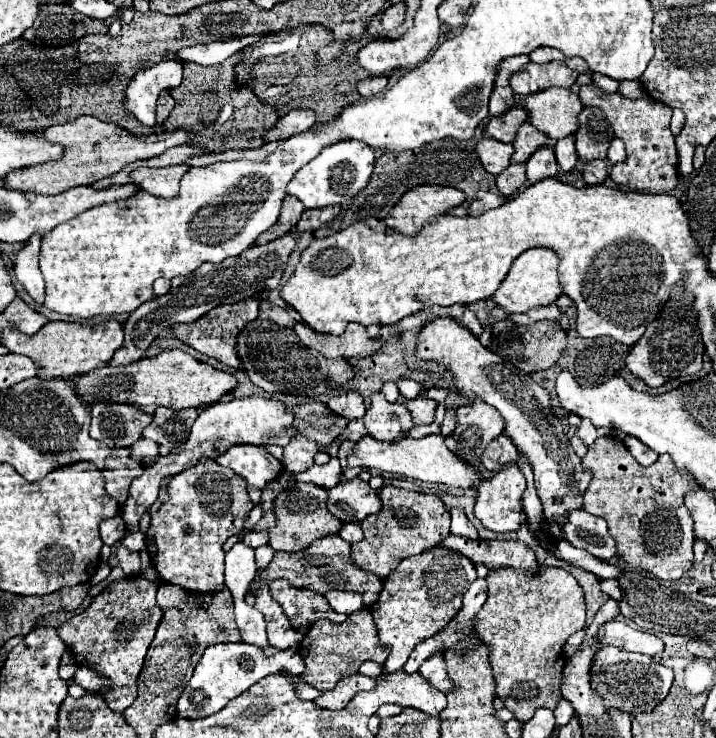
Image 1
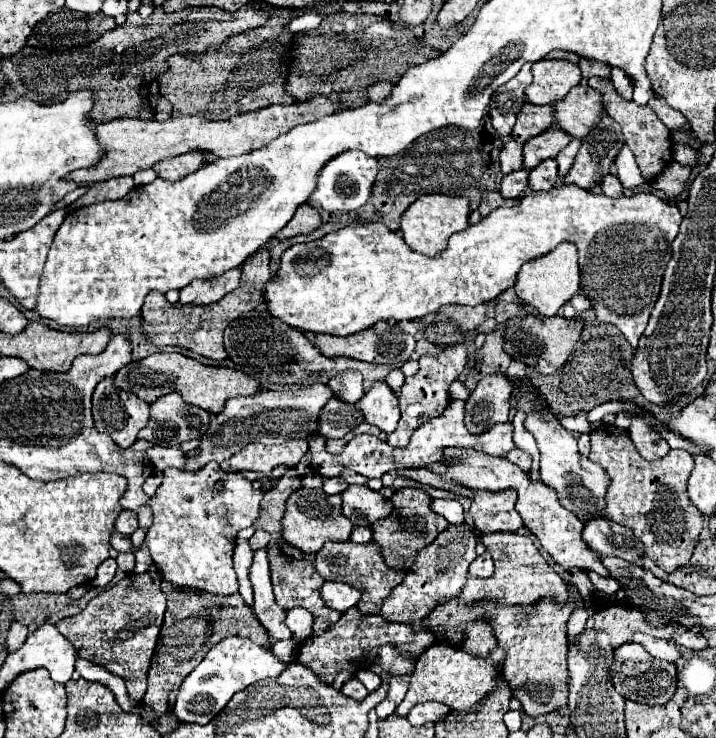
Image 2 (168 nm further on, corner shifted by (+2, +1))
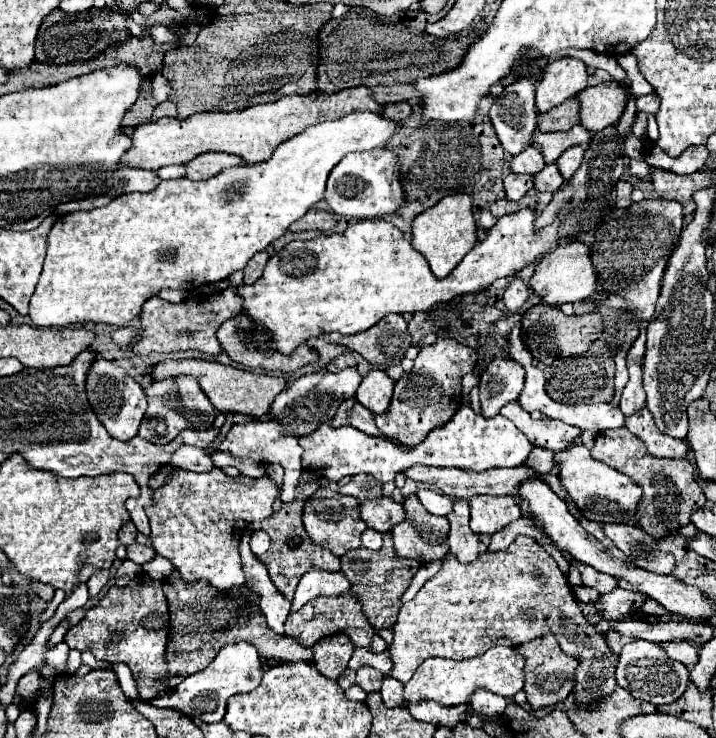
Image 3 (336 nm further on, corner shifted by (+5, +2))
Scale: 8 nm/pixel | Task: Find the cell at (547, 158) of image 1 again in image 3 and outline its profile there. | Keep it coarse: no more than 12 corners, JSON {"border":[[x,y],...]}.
{"border":[[546,165],[534,175],[536,191],[554,193],[564,185],[556,165]]}

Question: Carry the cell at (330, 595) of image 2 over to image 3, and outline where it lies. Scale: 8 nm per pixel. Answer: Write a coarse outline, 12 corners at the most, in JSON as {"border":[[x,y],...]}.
{"border":[[308,569],[292,611],[320,595],[340,595],[350,581],[340,573]]}

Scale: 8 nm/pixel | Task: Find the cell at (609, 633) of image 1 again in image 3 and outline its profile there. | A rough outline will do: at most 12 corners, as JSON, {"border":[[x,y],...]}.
{"border":[[688,641],[662,643],[668,657],[686,667],[698,663],[698,647]]}

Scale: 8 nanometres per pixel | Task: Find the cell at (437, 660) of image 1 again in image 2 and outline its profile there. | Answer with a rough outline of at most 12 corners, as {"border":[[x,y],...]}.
{"border":[[429,646],[395,714],[443,702],[469,710],[495,688],[505,652],[487,660]]}

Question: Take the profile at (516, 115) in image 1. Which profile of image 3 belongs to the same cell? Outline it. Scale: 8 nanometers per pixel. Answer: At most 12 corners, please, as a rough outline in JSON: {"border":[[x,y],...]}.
{"border":[[578,99],[538,115],[538,131],[566,131],[580,123]]}

